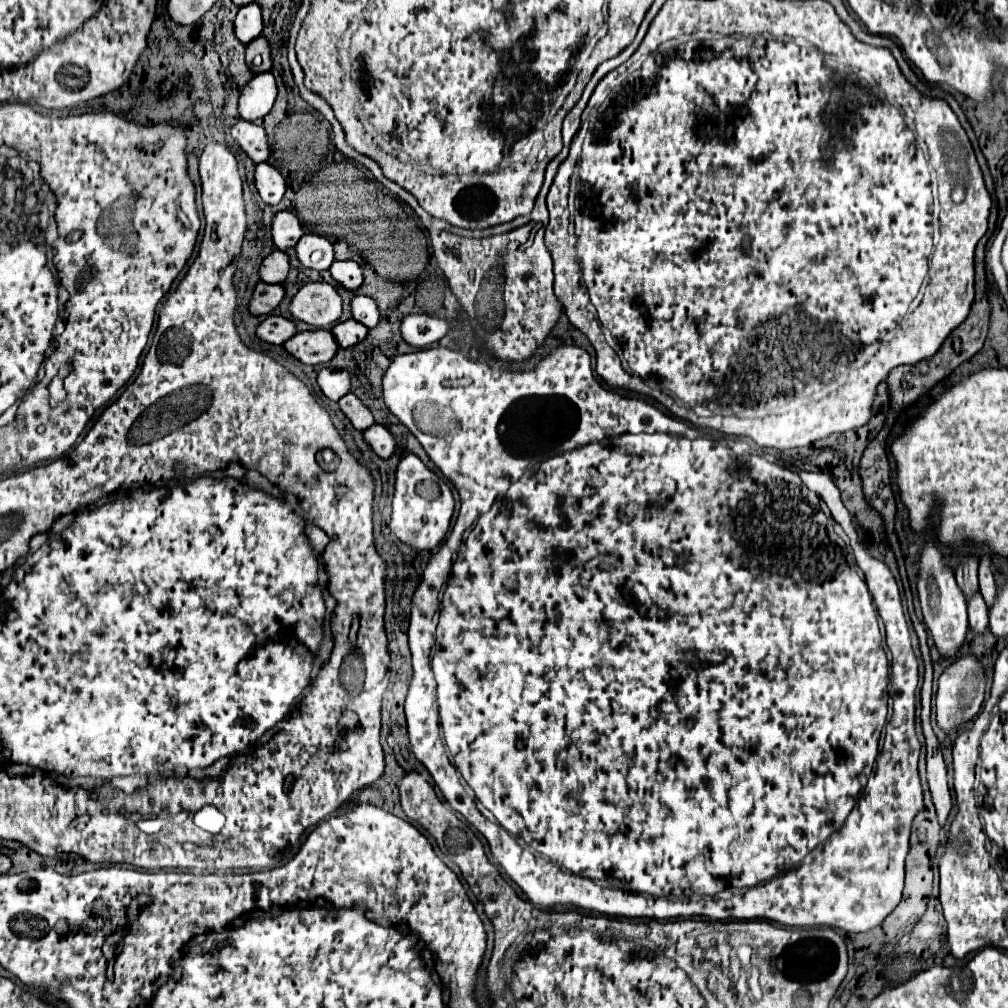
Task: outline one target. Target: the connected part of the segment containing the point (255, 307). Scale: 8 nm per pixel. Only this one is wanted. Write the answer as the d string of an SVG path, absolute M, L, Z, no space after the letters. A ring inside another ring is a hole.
M259 282L255 292L253 292L253 298L251 298L251 304L249 304L249 310L251 314L255 316L263 316L263 314L271 314L279 302L283 300L285 296L285 288L283 284L265 284L265 282Z

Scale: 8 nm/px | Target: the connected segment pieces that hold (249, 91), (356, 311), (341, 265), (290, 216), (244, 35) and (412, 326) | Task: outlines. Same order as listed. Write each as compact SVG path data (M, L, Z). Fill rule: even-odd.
M271 72L257 74L239 96L239 116L243 120L255 122L269 114L277 98L277 84L275 76Z
M355 296L351 300L351 310L353 310L353 318L357 322L365 324L367 328L375 328L381 322L377 302L369 296Z
M353 260L333 262L329 272L347 290L357 290L363 284L363 268L361 268L361 264L353 262Z
M283 210L273 216L273 244L279 250L293 248L301 236L303 236L303 226L293 212Z
M257 2L247 4L245 8L239 8L237 18L235 18L235 36L243 42L249 44L255 40L263 30L263 18L261 18L261 6Z
M409 314L401 322L401 334L411 346L427 346L441 340L449 332L447 318L429 314Z

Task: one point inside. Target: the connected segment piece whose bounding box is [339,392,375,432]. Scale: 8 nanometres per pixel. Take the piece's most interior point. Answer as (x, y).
(360, 416)

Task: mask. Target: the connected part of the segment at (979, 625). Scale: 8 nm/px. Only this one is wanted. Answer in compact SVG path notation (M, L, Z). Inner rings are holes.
M973 592L969 596L967 610L969 610L969 626L975 632L985 632L985 628L989 624L989 616L987 616L987 604L985 604L981 592Z

